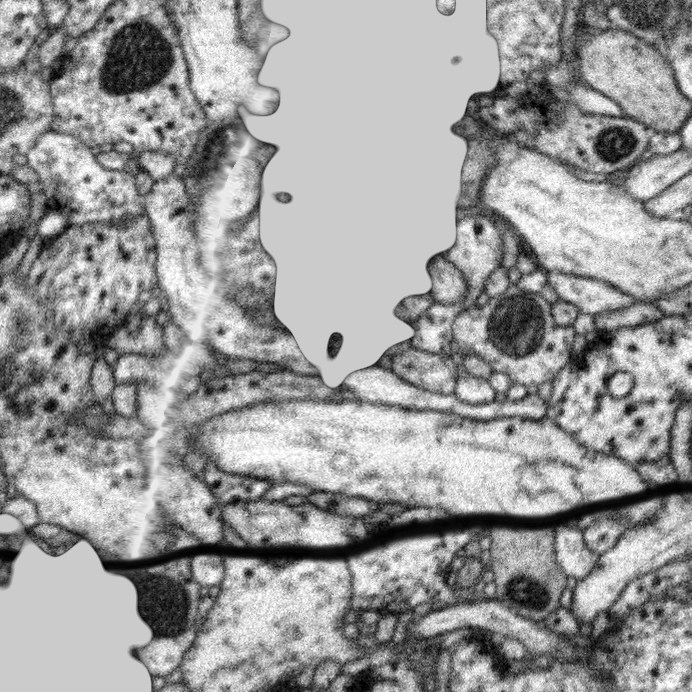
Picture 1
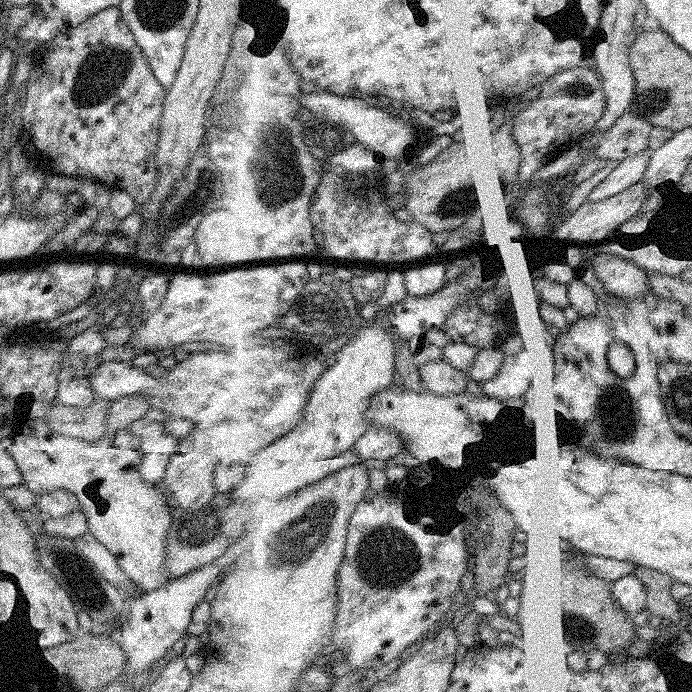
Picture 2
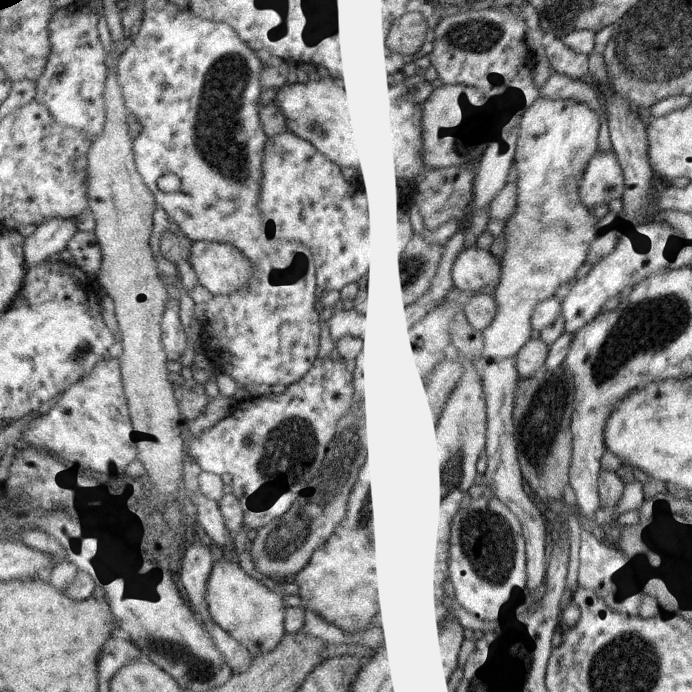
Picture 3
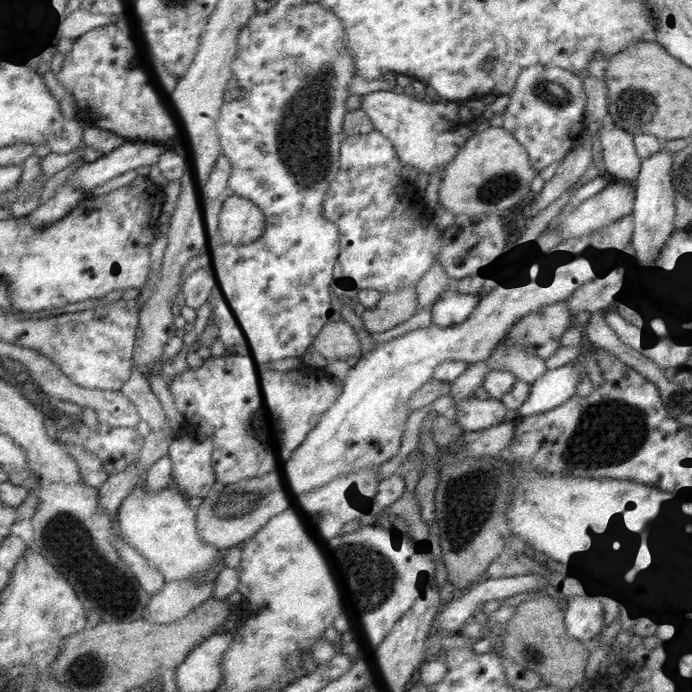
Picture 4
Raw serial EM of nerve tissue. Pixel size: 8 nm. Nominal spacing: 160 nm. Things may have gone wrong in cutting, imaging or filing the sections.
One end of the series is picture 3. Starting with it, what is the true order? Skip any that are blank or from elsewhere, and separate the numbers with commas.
3, 4, 2, 1

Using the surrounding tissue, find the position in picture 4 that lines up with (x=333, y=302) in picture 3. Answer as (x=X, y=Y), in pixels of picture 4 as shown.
(x=346, y=301)

